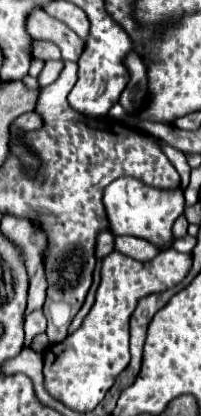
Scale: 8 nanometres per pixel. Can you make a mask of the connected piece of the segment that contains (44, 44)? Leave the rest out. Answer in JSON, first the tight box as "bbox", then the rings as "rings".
{"bbox":[32,41,60,61],"rings":[[[34,41],[32,53],[34,53],[34,57],[38,57],[42,61],[60,59],[60,49],[54,43],[50,43],[50,41]]]}

